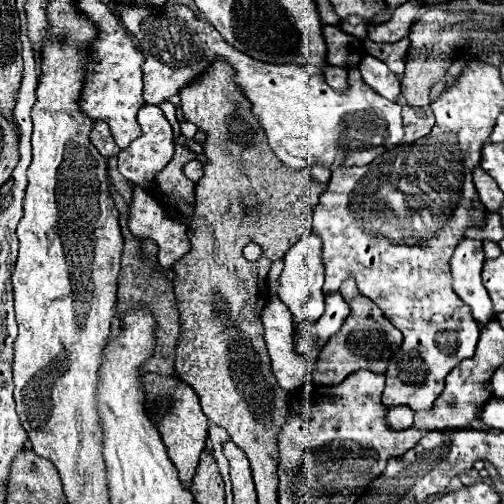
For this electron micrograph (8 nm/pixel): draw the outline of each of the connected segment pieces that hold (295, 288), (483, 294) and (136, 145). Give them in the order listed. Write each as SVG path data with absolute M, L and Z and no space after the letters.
M306 229L304 235L294 243L294 247L286 253L284 257L284 271L278 279L278 289L276 297L292 311L294 315L294 329L298 333L300 323L316 323L320 315L324 313L324 295L322 295L322 285L324 285L324 265L322 265L322 243L316 231Z
M460 241L456 245L456 251L450 259L452 289L456 289L456 295L470 305L472 317L486 325L492 321L492 301L482 285L482 265L482 241Z
M144 105L138 111L138 125L142 129L142 135L128 145L128 149L122 149L118 153L118 171L132 183L150 189L154 177L168 165L175 151L173 128L170 127L168 119L156 105Z

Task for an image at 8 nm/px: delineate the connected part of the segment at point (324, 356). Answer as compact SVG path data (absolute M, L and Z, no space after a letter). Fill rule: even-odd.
M346 279L342 283L340 295L344 295L346 303L350 305L350 315L344 321L338 335L334 335L328 341L328 345L318 355L318 361L312 365L314 383L320 387L338 385L340 381L344 381L350 373L354 373L358 369L384 373L388 361L400 349L400 343L402 343L400 331L392 323L388 323L388 319L380 313L380 309L368 297L358 293L354 279Z

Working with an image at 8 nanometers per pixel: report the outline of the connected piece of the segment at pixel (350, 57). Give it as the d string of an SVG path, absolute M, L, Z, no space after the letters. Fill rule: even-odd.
M324 25L322 33L324 33L324 39L328 41L328 63L330 65L338 65L338 67L358 65L360 47L354 45L354 39L350 35L346 35L340 27L334 27L334 25Z

